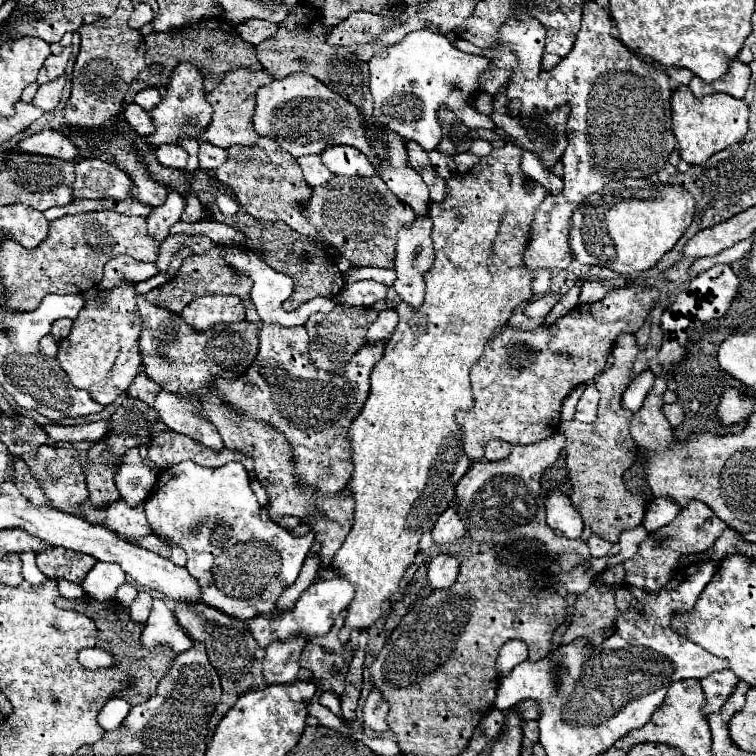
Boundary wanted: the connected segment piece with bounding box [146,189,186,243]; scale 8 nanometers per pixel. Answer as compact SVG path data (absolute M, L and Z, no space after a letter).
M168 189L166 203L160 205L158 209L152 209L152 215L146 217L148 231L158 243L168 235L170 225L180 221L180 215L184 213L184 205L186 205L184 197L180 193L176 193L174 189Z

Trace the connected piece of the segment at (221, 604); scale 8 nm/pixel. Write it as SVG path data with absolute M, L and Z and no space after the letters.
M182 461L160 471L156 487L146 501L146 515L152 523L152 529L162 539L172 541L186 551L186 569L198 579L198 583L202 583L204 603L236 619L248 619L266 611L274 611L282 591L296 581L314 543L314 533L306 537L294 537L288 529L280 527L266 515L266 509L258 505L256 495L250 489L248 471L238 461L230 461L222 467L202 467L194 461Z

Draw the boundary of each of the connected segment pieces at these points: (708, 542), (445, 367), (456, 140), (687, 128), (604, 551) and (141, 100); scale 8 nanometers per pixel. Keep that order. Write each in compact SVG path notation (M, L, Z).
M692 499L686 507L682 507L682 511L676 515L676 519L672 523L648 533L648 537L640 545L638 553L624 563L626 583L640 587L648 593L658 593L674 577L676 563L682 555L702 553L704 549L710 549L726 527L728 525L722 519L718 519L706 503Z
M500 91L494 99L492 119L496 125L504 125L504 131L510 137L508 143L502 149L494 149L494 153L488 157L482 157L478 167L472 167L466 175L452 175L446 181L446 199L442 203L430 203L436 261L424 275L424 303L418 309L410 309L406 303L396 307L400 315L398 327L386 343L384 357L372 371L370 397L358 419L348 429L354 471L344 491L348 491L354 499L354 525L342 543L342 551L338 551L330 563L330 571L334 575L346 577L352 585L356 585L356 595L348 605L346 621L338 633L342 643L350 641L352 631L364 631L380 619L382 603L386 603L390 595L398 591L400 579L418 553L418 541L422 533L434 527L438 515L442 515L442 511L446 511L454 501L454 487L470 467L470 459L466 459L466 453L462 451L460 431L454 421L454 413L458 409L472 407L470 369L490 345L490 337L496 333L496 329L506 325L514 309L532 297L532 277L524 267L522 253L536 209L548 195L548 189L536 183L534 195L524 193L524 181L528 177L524 177L520 171L520 157L522 151L536 151L550 169L566 147L566 135L562 129L566 129L568 111L566 107L560 107L540 117L544 123L556 127L558 141L556 147L550 147L542 137L530 141L520 117L510 117L506 105L508 97L504 91Z
M442 111L440 123L442 123L442 141L438 143L440 153L454 157L470 149L472 145L472 135L468 133L470 129L460 119L454 119L452 111Z
M680 85L676 91L672 91L670 103L672 103L672 131L676 135L682 161L702 165L710 155L726 149L732 143L744 141L744 135L748 131L748 109L750 109L750 105L744 99L734 99L726 93L712 93L698 99L686 85Z
M592 535L586 543L588 543L588 547L590 547L590 555L592 555L592 557L604 557L604 555L608 555L610 549L612 549L612 545L610 545L608 541L604 541L604 539L596 537L596 535Z
M144 89L134 97L134 103L138 103L146 111L152 111L160 101L162 101L162 97L160 97L158 89Z

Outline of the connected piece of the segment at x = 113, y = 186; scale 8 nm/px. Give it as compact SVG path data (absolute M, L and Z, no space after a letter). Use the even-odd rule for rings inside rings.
M76 159L76 181L72 185L78 199L128 199L132 197L134 181L128 173L100 159Z

